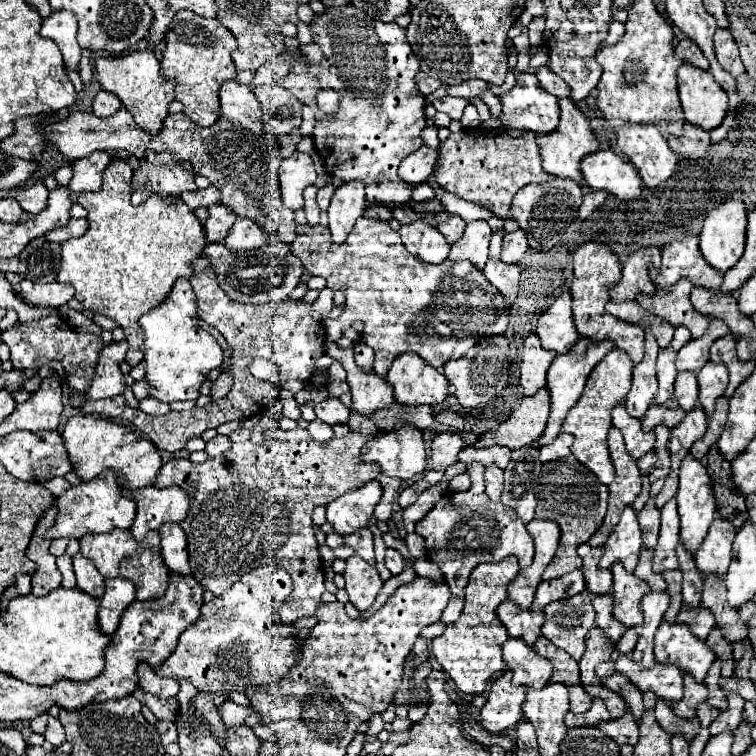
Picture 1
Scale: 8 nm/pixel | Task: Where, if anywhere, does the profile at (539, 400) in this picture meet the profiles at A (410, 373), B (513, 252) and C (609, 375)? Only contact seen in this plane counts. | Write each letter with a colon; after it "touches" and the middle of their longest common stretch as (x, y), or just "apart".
A: apart
B: apart
C: apart

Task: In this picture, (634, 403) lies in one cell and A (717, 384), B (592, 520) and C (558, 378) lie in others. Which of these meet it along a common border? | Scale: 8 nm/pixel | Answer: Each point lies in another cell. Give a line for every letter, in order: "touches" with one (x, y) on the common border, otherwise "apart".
A: apart
B: apart
C: apart

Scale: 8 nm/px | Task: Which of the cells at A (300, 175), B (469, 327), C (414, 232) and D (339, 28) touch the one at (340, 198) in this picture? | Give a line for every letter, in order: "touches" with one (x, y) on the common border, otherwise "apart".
A: apart
B: touches (347, 235)
C: apart
D: touches (363, 186)

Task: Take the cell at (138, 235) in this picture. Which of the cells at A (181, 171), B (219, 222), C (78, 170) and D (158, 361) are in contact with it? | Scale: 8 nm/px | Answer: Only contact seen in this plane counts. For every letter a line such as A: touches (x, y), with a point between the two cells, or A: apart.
A: touches (149, 197)
B: touches (204, 233)
C: touches (102, 181)
D: touches (156, 306)

